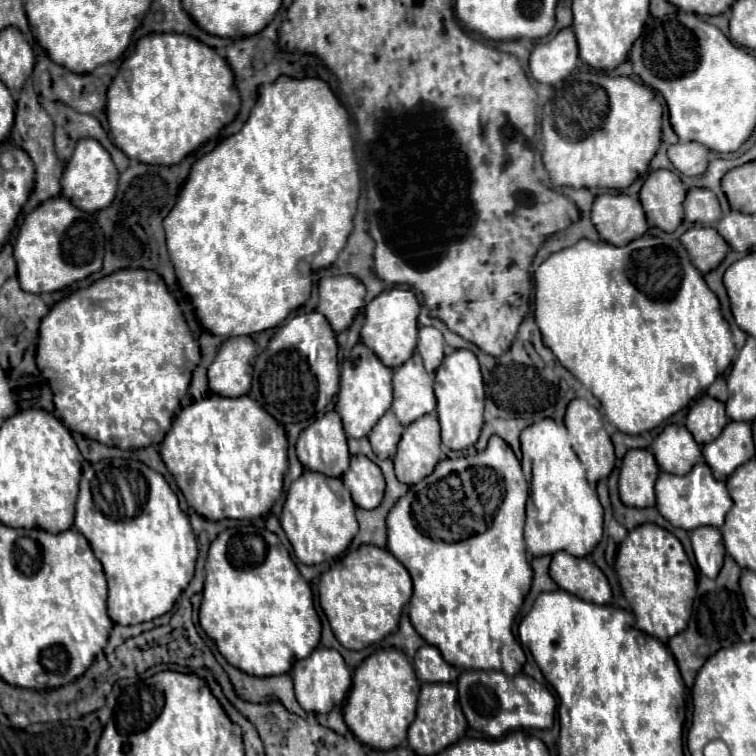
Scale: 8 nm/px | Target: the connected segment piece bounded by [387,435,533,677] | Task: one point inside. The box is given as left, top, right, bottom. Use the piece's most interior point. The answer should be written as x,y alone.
465,597

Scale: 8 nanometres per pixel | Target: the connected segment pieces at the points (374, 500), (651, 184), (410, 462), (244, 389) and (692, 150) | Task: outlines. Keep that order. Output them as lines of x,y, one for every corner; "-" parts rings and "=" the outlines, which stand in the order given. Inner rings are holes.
353,455
349,471
341,477
351,497
361,509
375,509
381,503
385,481
381,469
365,455
=
669,169
651,171
639,193
649,225
667,233
675,231
683,219
685,193
687,189
677,173
=
435,413
423,415
409,423
401,435
395,455
395,475
405,485
415,485
427,477
441,455
439,421
=
249,335
225,339
209,367
209,389
225,397
247,395
251,389
253,355
255,343
=
679,141
667,149
667,155
677,171
685,175
701,175
707,169
709,149
697,141

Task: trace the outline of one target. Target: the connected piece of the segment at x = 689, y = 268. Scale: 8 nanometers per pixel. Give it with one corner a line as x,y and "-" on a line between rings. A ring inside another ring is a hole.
643,235
625,247
615,247
605,241
595,243
589,239
581,239
579,243
553,253
535,271
535,319
541,329
545,345
553,351
553,355
561,361
561,365
565,365
585,387
589,387
593,391
593,395
601,401
603,413
607,411
607,421
627,435
637,435
637,433
655,429
667,417
671,417
679,409
687,407
689,401
695,399
697,395
701,395
715,381
715,377
721,375
731,365
731,361
735,357
733,335
731,335
727,321
721,315
719,301
717,301
715,293
707,287
703,275
689,261
689,255
685,253
679,239
661,239
661,237
653,237
653,235

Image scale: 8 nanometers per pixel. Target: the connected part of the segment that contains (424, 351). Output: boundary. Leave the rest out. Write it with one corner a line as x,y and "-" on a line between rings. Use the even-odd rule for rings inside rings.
419,327
417,351
423,357
427,373
435,373
445,355
445,341
441,337
441,331
435,327

